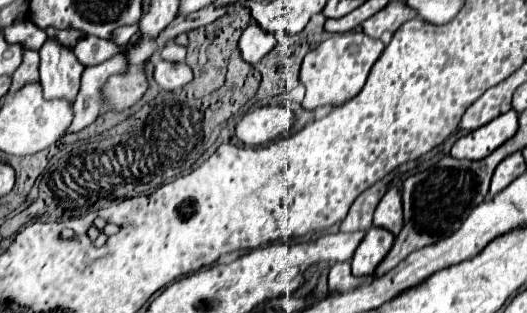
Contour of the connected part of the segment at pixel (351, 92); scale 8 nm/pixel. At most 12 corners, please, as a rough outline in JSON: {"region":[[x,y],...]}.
{"region":[[365,33],[325,39],[303,59],[303,109],[343,105],[385,45]]}

